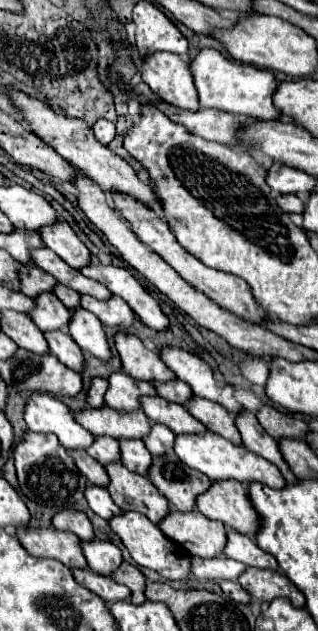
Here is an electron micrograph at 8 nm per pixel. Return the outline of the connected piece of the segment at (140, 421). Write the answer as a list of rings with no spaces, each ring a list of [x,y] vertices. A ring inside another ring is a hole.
[[[110,406],[102,408],[82,408],[74,412],[74,420],[82,424],[94,436],[112,438],[142,438],[150,430],[150,420],[142,410],[120,412]]]

